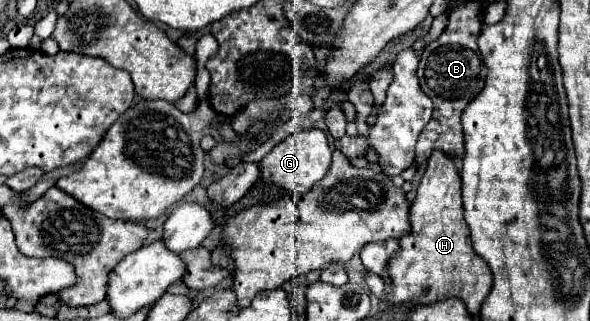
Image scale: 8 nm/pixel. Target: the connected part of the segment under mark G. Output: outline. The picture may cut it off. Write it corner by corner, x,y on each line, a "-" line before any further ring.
319,128
301,130
297,134
287,136
283,142
273,146
273,150
259,162
263,180
299,194
309,192
319,180
323,180
329,166
331,166
331,146
327,134

